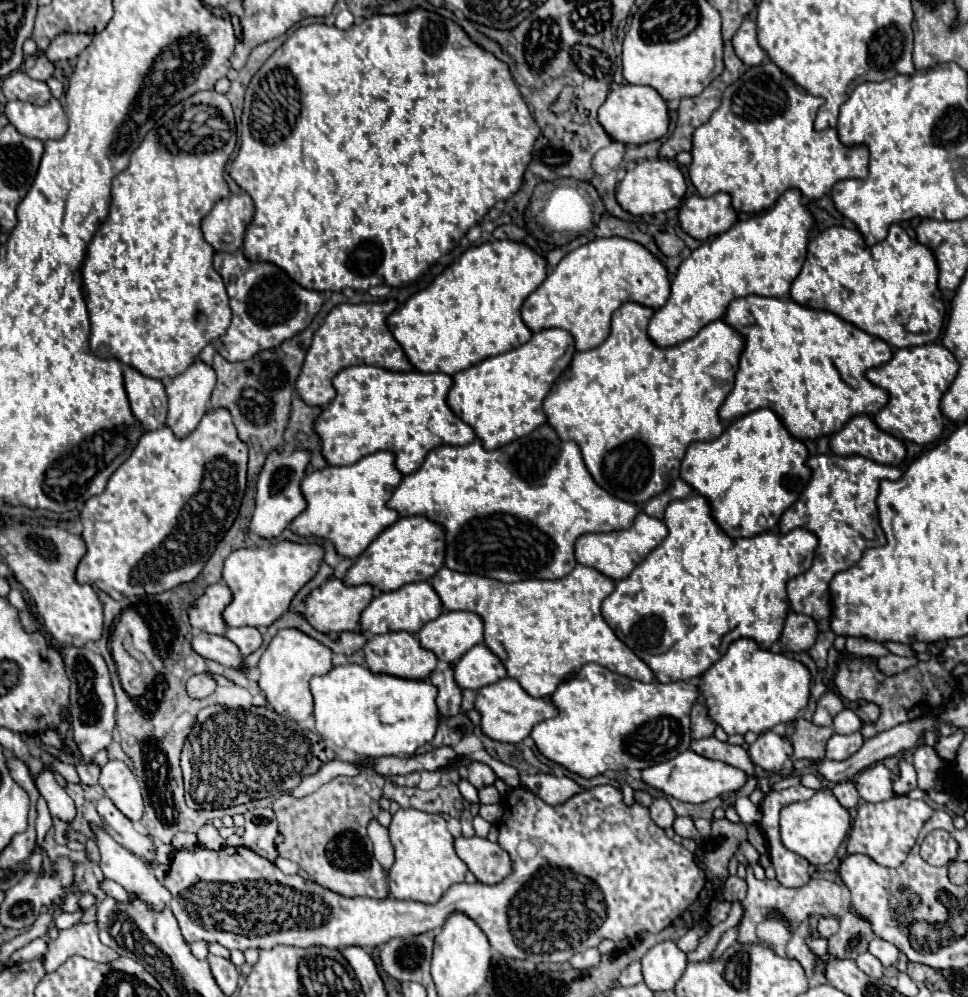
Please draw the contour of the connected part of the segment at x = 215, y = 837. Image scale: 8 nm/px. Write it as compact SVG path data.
M205 824L197 832L197 840L199 840L199 844L203 844L205 848L211 848L211 850L219 850L225 846L225 840L219 836L219 830L213 824Z

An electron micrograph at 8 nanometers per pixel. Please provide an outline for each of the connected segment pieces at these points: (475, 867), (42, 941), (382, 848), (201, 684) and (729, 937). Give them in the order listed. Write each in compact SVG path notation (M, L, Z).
M459 836L455 838L455 852L483 884L497 884L511 872L509 854L487 838Z
M38 938L16 950L10 957L6 967L20 964L23 962L40 959L45 956L48 950L48 940L46 938Z
M371 820L367 826L367 834L369 834L373 848L375 848L375 858L379 860L379 864L385 870L389 870L393 864L393 846L391 846L387 828L381 826L377 820Z
M209 672L195 674L187 682L187 692L191 698L207 698L209 694L215 692L215 688L217 688L217 682Z
M735 926L735 928L729 928L729 930L721 936L721 940L719 940L719 944L717 944L715 952L713 952L713 958L719 958L735 940L737 940L737 926Z

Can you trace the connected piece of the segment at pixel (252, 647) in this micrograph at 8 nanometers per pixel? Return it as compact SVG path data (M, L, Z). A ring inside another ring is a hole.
M227 628L225 636L237 644L237 648L241 650L243 656L249 656L251 652L255 652L261 644L263 644L263 638L261 638L261 632L257 628Z

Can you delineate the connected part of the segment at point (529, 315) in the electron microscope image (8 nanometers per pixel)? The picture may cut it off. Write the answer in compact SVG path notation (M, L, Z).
M611 236L597 238L569 252L543 284L523 302L525 324L539 332L543 328L565 328L575 338L577 350L591 350L609 336L611 314L625 302L661 308L671 292L667 268L639 242Z

